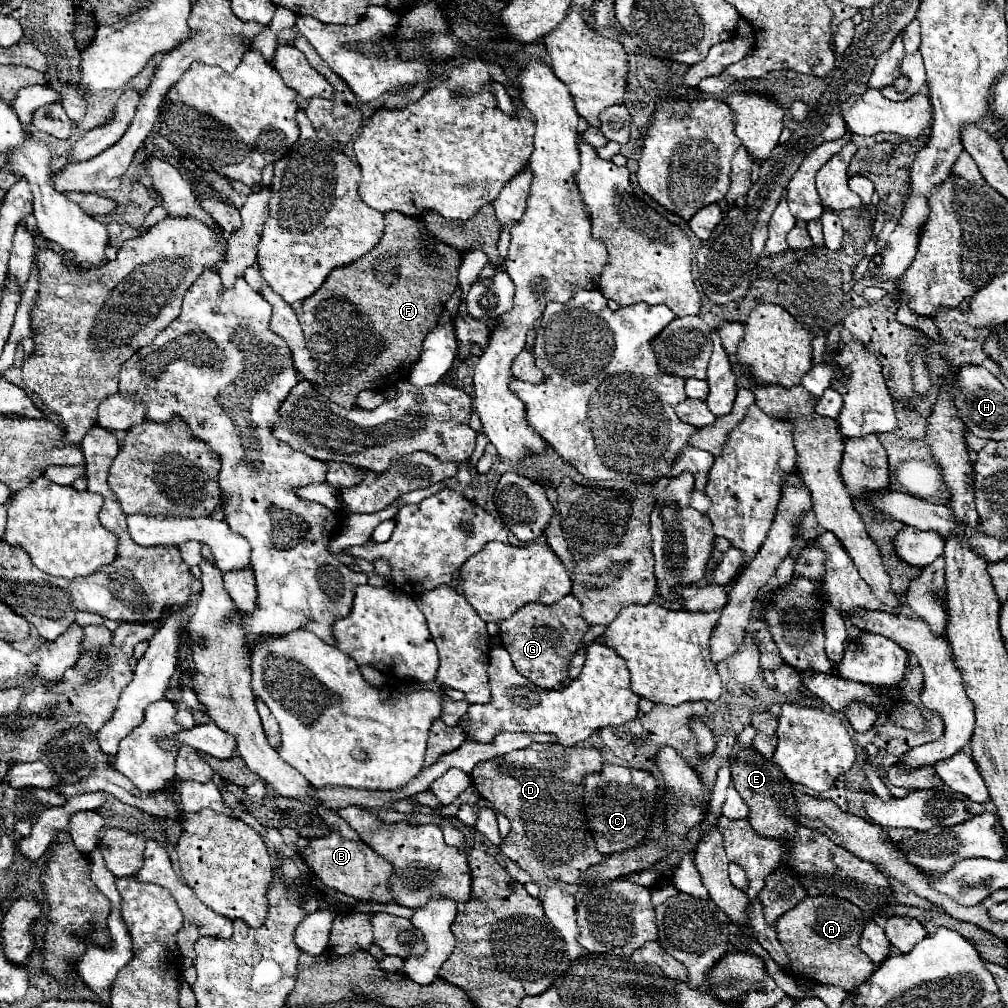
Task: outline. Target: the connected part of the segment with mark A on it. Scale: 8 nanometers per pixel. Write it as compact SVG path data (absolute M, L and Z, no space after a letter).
M820 895L806 897L786 915L782 915L782 919L776 923L776 933L790 957L792 973L812 981L842 987L844 991L854 991L858 983L864 983L874 971L874 965L858 945L864 925L866 917L856 905L840 897Z

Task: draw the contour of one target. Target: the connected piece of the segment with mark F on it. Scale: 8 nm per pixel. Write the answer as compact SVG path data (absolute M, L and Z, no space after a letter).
M398 211L384 213L384 235L378 245L356 263L338 267L330 271L326 283L304 299L298 311L298 321L302 325L306 345L318 363L318 379L314 385L316 393L338 403L340 407L354 407L356 397L364 389L384 393L398 381L406 381L410 367L420 359L422 343L426 335L434 329L440 315L446 309L448 299L458 287L458 267L460 253L434 239L434 247L442 255L442 267L430 267L422 255L418 255L418 223Z

